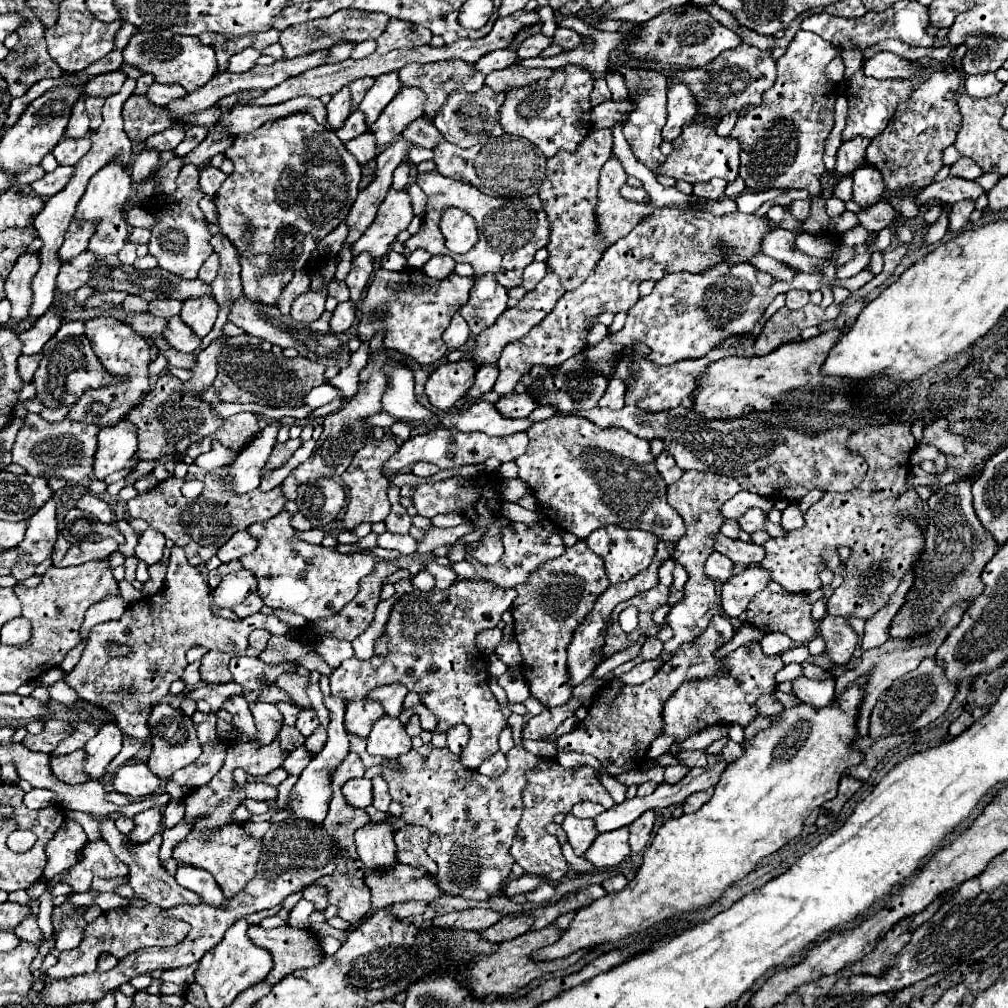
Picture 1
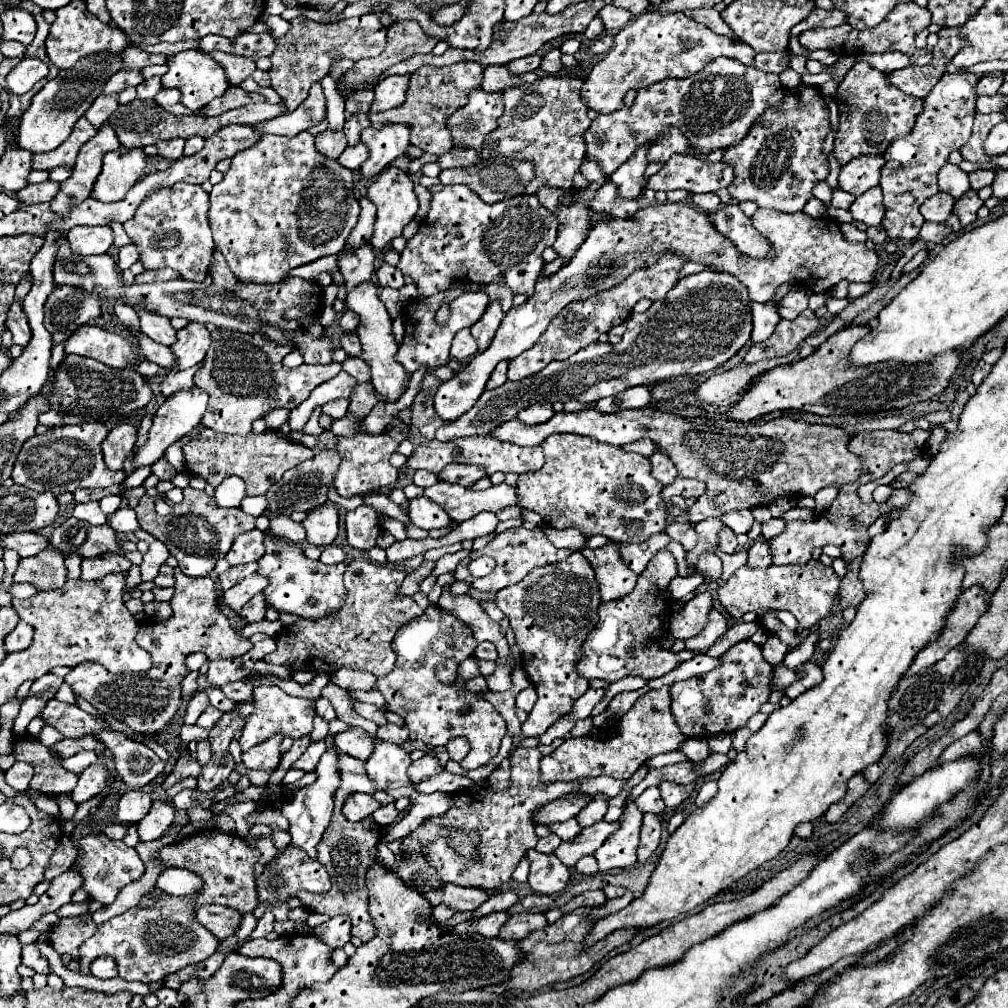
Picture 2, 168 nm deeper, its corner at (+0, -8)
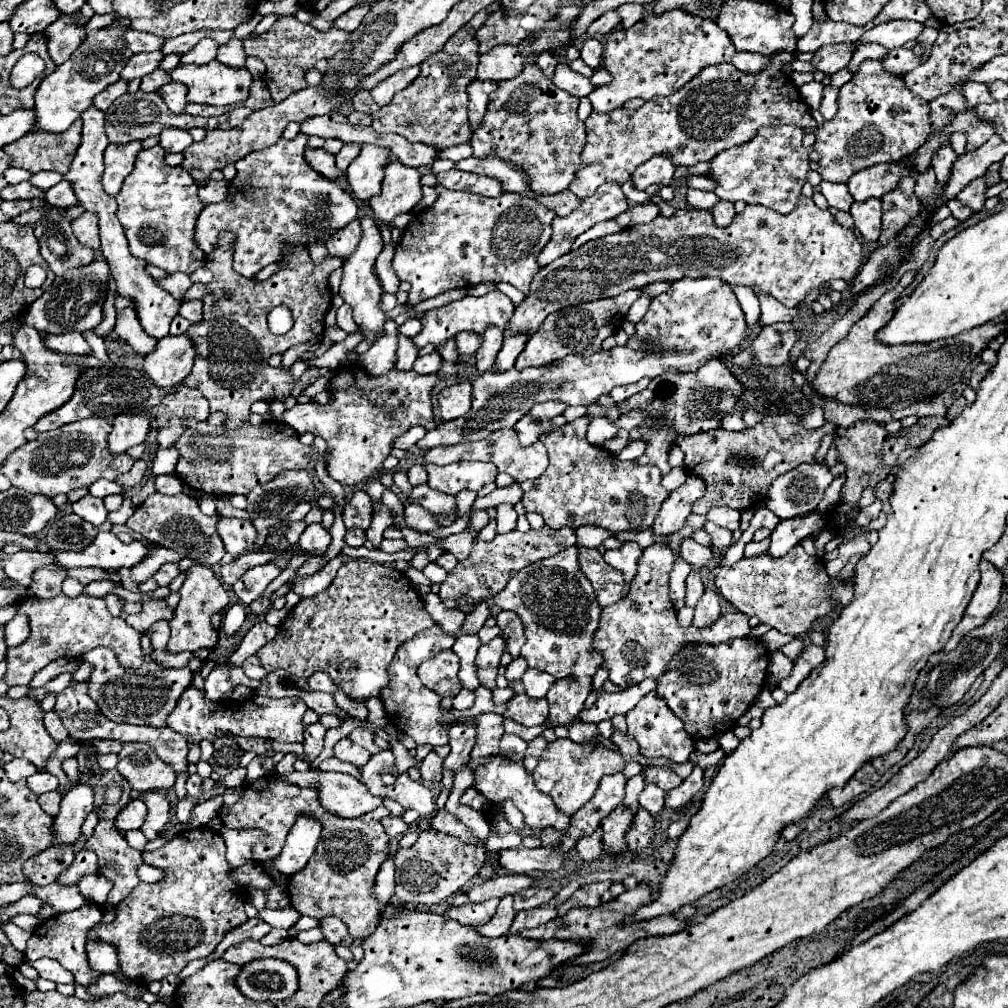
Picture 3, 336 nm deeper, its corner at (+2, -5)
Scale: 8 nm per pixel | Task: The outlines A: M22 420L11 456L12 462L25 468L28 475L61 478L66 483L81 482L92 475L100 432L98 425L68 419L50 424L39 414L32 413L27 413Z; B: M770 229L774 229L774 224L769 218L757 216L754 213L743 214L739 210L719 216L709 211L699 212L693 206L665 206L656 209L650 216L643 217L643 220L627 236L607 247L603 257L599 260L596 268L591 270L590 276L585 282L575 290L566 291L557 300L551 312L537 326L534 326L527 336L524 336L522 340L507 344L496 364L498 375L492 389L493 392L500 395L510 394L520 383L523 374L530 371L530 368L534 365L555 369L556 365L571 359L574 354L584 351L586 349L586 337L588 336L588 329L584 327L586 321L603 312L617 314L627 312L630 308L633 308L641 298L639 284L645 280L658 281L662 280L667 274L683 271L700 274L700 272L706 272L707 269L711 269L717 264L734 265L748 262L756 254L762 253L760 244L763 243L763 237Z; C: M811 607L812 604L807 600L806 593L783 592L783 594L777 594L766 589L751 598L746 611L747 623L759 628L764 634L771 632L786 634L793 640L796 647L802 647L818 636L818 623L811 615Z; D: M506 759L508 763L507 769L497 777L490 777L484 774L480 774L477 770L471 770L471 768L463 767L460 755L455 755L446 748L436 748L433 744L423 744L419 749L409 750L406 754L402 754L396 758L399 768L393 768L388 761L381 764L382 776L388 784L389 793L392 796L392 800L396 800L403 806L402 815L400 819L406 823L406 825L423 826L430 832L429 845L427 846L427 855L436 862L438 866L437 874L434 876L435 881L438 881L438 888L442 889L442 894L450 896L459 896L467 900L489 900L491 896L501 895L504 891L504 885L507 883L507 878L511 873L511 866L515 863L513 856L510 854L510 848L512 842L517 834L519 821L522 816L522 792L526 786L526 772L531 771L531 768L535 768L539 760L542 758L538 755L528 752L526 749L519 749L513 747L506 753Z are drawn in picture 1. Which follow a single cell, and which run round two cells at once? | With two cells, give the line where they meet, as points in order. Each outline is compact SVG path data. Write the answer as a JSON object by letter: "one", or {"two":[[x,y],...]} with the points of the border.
{"A":"one","B":"one","C":"one","D":"one"}

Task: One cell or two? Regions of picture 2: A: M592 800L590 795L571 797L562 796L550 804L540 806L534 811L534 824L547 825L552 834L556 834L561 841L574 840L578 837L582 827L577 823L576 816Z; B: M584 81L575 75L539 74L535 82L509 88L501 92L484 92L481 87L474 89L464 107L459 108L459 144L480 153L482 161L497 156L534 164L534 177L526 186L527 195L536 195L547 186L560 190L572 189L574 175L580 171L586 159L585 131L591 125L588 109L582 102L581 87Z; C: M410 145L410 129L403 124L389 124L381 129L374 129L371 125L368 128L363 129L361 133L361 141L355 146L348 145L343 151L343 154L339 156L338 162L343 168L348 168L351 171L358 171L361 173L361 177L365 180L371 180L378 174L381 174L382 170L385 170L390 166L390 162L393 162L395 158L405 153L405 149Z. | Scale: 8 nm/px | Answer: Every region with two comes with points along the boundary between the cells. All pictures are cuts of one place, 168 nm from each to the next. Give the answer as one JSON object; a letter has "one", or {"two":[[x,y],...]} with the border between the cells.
{"A":{"two":[[575,818],[571,817],[545,824]]},"B":{"two":[[502,93],[502,113],[497,118],[496,127],[485,138],[480,152]]},"C":{"two":[[362,141],[367,149],[368,156],[360,164],[359,169]]}}

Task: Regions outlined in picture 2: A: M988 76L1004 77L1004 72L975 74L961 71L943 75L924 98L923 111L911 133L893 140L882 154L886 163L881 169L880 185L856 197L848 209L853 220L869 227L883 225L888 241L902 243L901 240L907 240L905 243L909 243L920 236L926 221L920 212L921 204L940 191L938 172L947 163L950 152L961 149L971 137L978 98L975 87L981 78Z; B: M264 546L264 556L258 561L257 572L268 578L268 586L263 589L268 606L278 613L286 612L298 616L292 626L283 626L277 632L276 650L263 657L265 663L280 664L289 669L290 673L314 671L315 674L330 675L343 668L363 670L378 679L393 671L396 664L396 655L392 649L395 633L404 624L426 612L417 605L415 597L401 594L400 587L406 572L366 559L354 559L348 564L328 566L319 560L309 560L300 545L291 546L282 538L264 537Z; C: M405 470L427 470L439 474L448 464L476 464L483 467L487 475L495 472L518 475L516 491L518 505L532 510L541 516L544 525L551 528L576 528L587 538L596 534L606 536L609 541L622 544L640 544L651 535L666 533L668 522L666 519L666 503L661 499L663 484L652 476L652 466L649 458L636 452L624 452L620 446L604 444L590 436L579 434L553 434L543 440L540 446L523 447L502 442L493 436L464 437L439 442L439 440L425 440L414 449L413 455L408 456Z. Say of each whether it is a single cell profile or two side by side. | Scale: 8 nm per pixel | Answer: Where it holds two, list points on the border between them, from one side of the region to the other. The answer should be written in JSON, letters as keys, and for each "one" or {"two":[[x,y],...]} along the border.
{"A":{"two":[[880,185],[881,202],[884,208],[881,224]]},"B":{"two":[[346,564],[342,574],[345,589],[342,606],[320,618],[298,617]]},"C":{"two":[[540,445],[543,452],[542,466],[537,470],[518,475]]}}

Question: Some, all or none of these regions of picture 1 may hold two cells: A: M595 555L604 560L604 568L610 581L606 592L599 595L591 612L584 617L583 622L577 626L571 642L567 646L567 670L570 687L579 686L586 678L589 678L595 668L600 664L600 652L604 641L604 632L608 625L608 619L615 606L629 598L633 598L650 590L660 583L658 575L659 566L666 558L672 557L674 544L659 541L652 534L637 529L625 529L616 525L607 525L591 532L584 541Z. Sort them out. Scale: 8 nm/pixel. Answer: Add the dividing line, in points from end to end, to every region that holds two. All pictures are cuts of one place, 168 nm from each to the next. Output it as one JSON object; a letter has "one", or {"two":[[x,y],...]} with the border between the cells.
{"A":{"two":[[660,541],[656,545],[654,554],[647,567],[625,581],[610,584]]}}

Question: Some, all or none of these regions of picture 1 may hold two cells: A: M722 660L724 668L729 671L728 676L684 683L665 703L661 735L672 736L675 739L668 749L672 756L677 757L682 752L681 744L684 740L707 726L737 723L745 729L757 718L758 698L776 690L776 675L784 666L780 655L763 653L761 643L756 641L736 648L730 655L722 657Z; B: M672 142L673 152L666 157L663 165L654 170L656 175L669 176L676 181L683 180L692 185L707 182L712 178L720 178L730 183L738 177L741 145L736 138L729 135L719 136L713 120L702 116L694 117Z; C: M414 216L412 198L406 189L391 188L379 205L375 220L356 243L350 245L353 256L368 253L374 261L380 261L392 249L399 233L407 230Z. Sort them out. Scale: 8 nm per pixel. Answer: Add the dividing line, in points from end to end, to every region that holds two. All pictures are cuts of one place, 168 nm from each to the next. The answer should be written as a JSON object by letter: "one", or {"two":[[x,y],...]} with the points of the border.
{"A":"one","B":"one","C":"one"}

